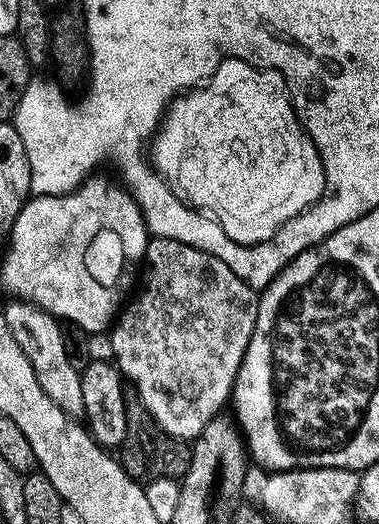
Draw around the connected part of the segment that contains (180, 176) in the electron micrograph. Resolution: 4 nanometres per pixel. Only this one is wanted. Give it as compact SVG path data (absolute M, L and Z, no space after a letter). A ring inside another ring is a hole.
M226 59L205 85L175 99L160 124L160 130L152 143L153 147L152 166L173 189L174 196L184 200L195 211L203 212L211 219L217 219L219 225L224 229L224 233L228 233L228 237L232 237L232 241L236 241L241 247L258 247L262 243L270 242L276 237L276 233L281 227L288 225L290 219L302 215L309 207L314 206L326 188L326 174L318 146L310 140L305 126L298 120L286 78L279 71L267 71L261 67L253 67L245 63L243 59Z

